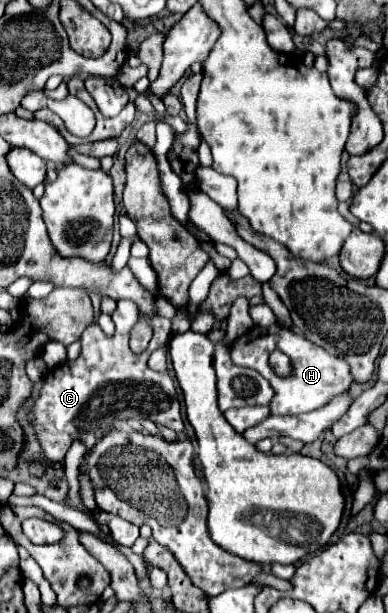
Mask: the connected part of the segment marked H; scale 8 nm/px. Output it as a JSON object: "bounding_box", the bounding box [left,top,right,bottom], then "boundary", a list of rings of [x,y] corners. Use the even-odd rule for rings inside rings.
{"bounding_box":[229,323,353,415],"boundary":[[[277,323],[269,327],[251,327],[245,335],[233,341],[233,345],[229,347],[229,355],[235,365],[255,369],[261,375],[265,375],[265,379],[271,383],[271,387],[275,389],[275,399],[269,405],[273,415],[301,415],[307,411],[315,411],[329,403],[337,393],[347,391],[353,382],[350,367],[343,359],[327,353],[323,347],[307,341],[303,335],[297,335],[291,329]],[[275,349],[283,351],[291,359],[289,377],[277,377],[271,371],[269,355]]]}

